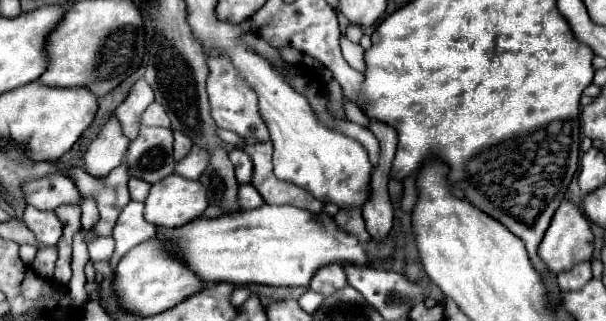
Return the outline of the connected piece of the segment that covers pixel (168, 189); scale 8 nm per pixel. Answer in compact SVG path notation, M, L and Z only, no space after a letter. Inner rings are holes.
M177 173L153 183L145 201L145 219L153 225L181 227L203 215L207 193L201 181L189 181Z

